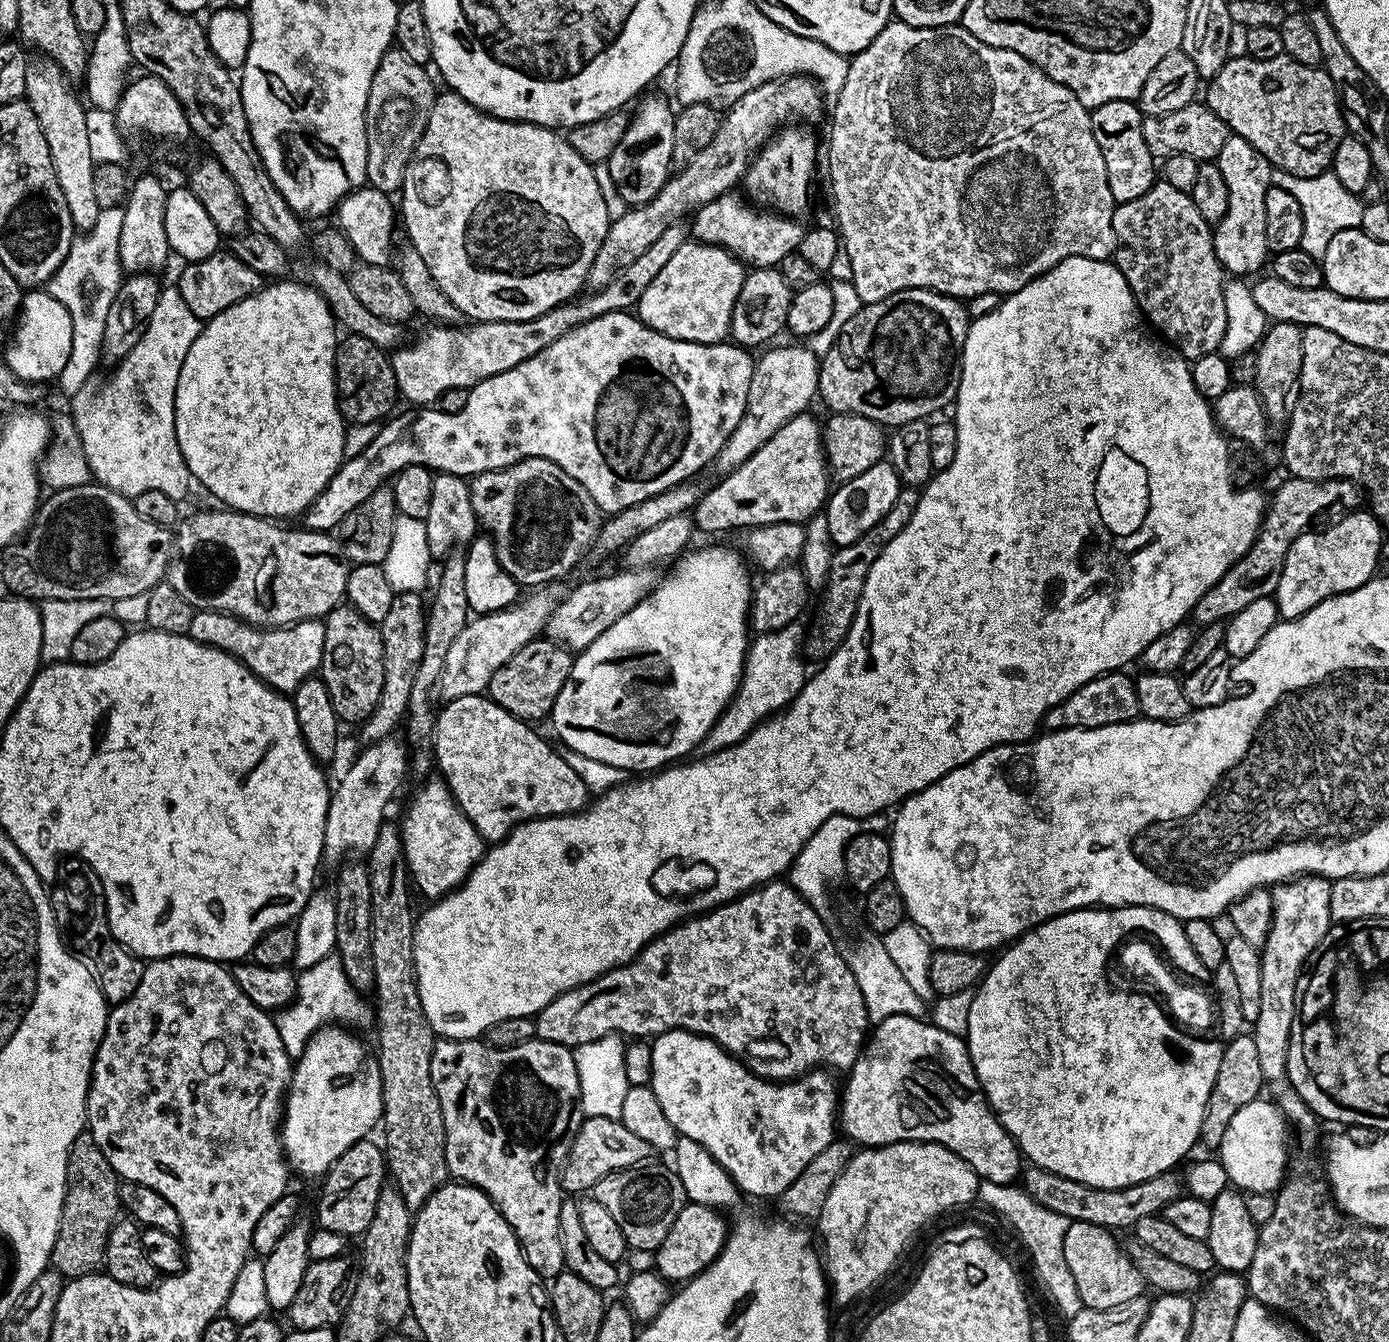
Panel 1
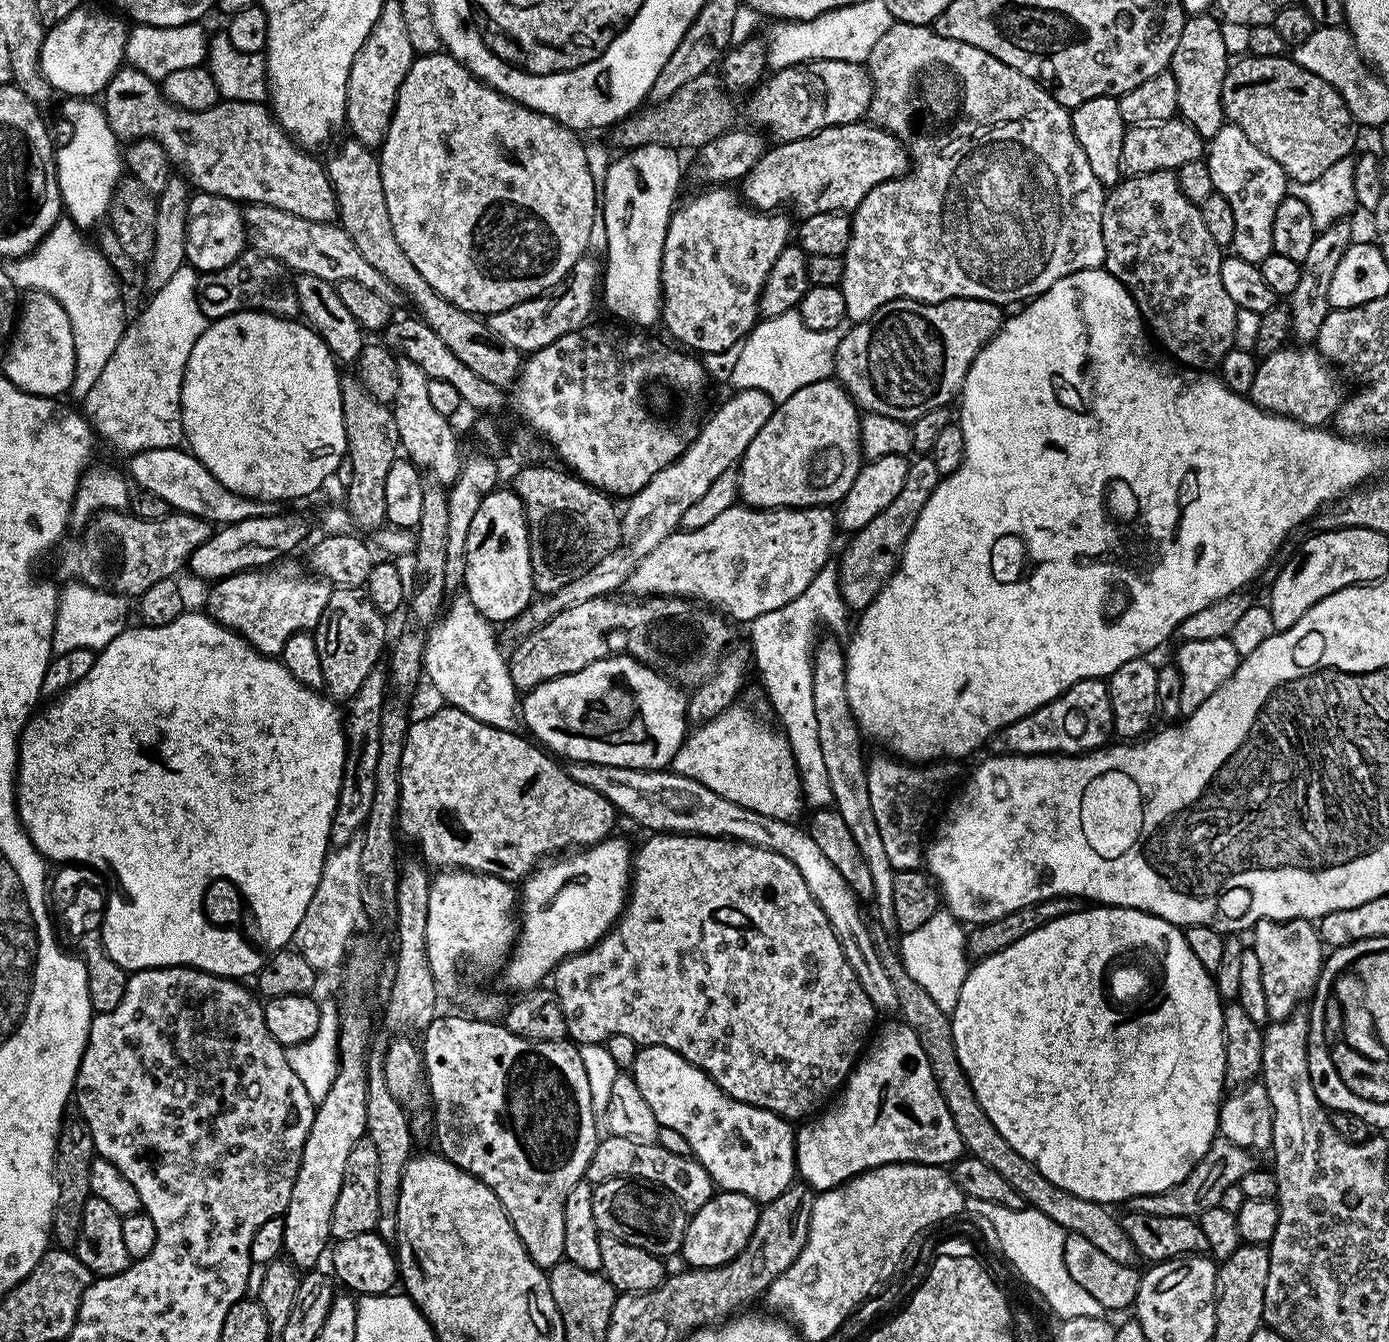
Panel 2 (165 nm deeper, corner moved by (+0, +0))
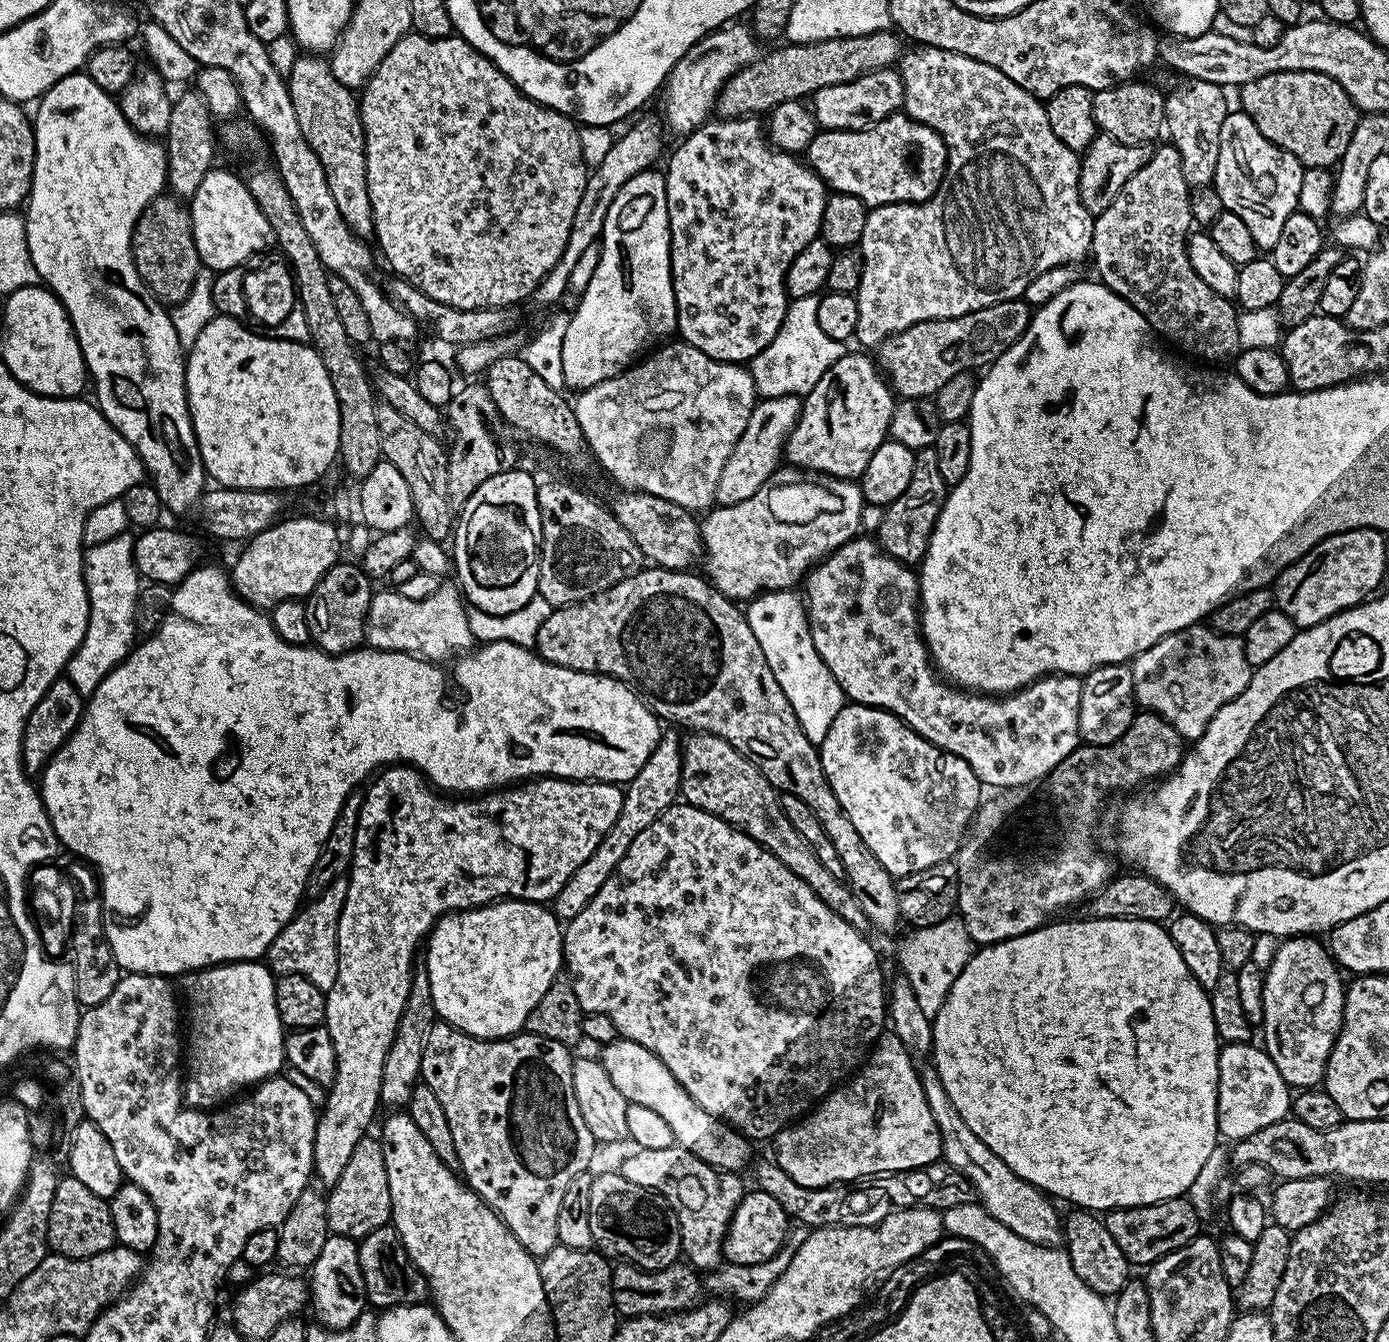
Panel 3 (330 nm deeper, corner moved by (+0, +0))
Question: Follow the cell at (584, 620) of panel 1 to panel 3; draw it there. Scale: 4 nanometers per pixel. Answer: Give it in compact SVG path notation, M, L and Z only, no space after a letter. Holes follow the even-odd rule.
M837 479L827 483L830 484L828 486L800 480L792 480L789 484L776 483L764 484L758 494L750 494L746 502L738 502L725 508L713 507L700 524L703 575L716 591L733 602L751 601L763 591L782 592L791 589L795 580L803 581L810 569L834 549L855 539L859 533L862 510L865 511L866 508L859 483Z

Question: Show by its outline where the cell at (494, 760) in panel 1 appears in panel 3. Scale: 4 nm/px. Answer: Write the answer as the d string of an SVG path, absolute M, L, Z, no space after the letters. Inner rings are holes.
M407 764L385 767L367 785L367 788L368 792L363 793L364 801L360 807L352 867L346 876L348 882L346 902L342 906L342 914L338 918L338 934L336 935L338 974L334 978L334 986L326 993L328 1001L326 1002L324 1019L330 1038L334 1042L336 1077L331 1088L327 1089L322 1111L316 1122L314 1158L312 1159L312 1171L315 1179L317 1181L320 1179L321 1182L319 1181L319 1183L325 1184L324 1186L334 1185L338 1182L338 1178L342 1178L342 1170L346 1170L346 1162L350 1162L350 1154L353 1152L354 1146L358 1146L360 1139L371 1129L368 1127L371 1126L372 1119L376 1116L376 1108L378 1109L380 1104L382 1062L386 1062L390 1042L394 1042L394 1034L398 1030L398 1022L402 1018L402 1010L406 1006L406 998L410 994L410 982L414 967L412 959L416 956L416 947L419 944L421 947L425 943L428 933L432 931L437 920L442 916L447 916L450 912L463 912L469 908L483 908L485 904L495 904L498 900L551 901L562 890L562 886L570 878L570 874L574 874L574 870L578 870L578 866L582 866L582 862L586 862L586 858L590 858L590 854L594 854L598 842L602 842L602 838L608 833L610 826L614 826L624 801L624 788L619 784L595 780L561 780L559 778L536 778L531 782L509 787L507 790L493 790L479 798L449 798L447 795L434 790L421 772L417 772L415 768Z

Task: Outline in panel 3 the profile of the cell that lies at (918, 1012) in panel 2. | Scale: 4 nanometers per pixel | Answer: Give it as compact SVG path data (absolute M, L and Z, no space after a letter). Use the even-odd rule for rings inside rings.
M691 733L683 741L681 799L695 808L706 810L715 817L722 818L734 828L754 838L788 870L792 870L826 902L832 910L846 922L850 922L862 934L871 929L865 912L858 906L847 883L826 870L819 862L813 848L806 842L798 830L791 825L781 808L779 793L772 783L749 759L739 754L725 739L708 733Z

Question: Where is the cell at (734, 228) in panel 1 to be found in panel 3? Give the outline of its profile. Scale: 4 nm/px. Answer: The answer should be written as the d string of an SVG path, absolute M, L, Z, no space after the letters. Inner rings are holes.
M893 114L857 132L817 131L806 163L832 192L854 194L863 204L925 204L944 180L948 151L933 128L907 114Z

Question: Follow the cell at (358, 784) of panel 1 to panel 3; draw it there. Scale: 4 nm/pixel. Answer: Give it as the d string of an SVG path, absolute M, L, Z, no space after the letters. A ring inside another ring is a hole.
M347 879L330 882L330 886L317 893L309 904L307 901L292 921L280 931L278 938L270 942L266 963L276 976L302 974L302 978L310 978L310 982L314 982L314 986L318 986L325 994L332 989L334 978L338 974L338 918L346 902L347 889Z

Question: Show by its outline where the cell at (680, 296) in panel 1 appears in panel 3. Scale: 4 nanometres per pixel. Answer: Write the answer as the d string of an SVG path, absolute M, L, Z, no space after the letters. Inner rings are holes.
M740 116L737 120L712 118L700 125L694 132L679 141L680 145L667 157L668 168L664 172L666 182L666 206L668 207L668 229L672 243L672 289L676 299L676 326L678 336L683 343L702 350L715 360L726 360L729 364L740 364L754 359L758 353L774 341L786 318L789 306L788 291L784 288L786 270L790 270L790 262L812 240L820 235L822 210L826 206L828 196L826 185L803 159L797 158L793 153L782 152L772 147L768 142L765 125L760 116Z

